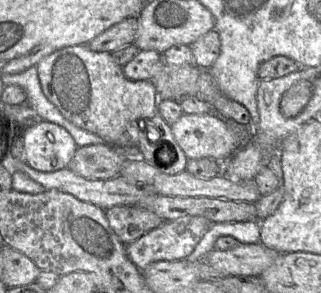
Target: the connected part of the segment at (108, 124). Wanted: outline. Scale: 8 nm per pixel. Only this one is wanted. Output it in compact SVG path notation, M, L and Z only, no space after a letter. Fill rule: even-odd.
M87 45L67 46L43 57L36 66L43 93L66 119L100 136L106 144L123 151L137 149L139 130L144 125L144 121L159 113L159 98L154 83L150 80L133 81L126 78L123 67L114 60L110 52L96 52Z

